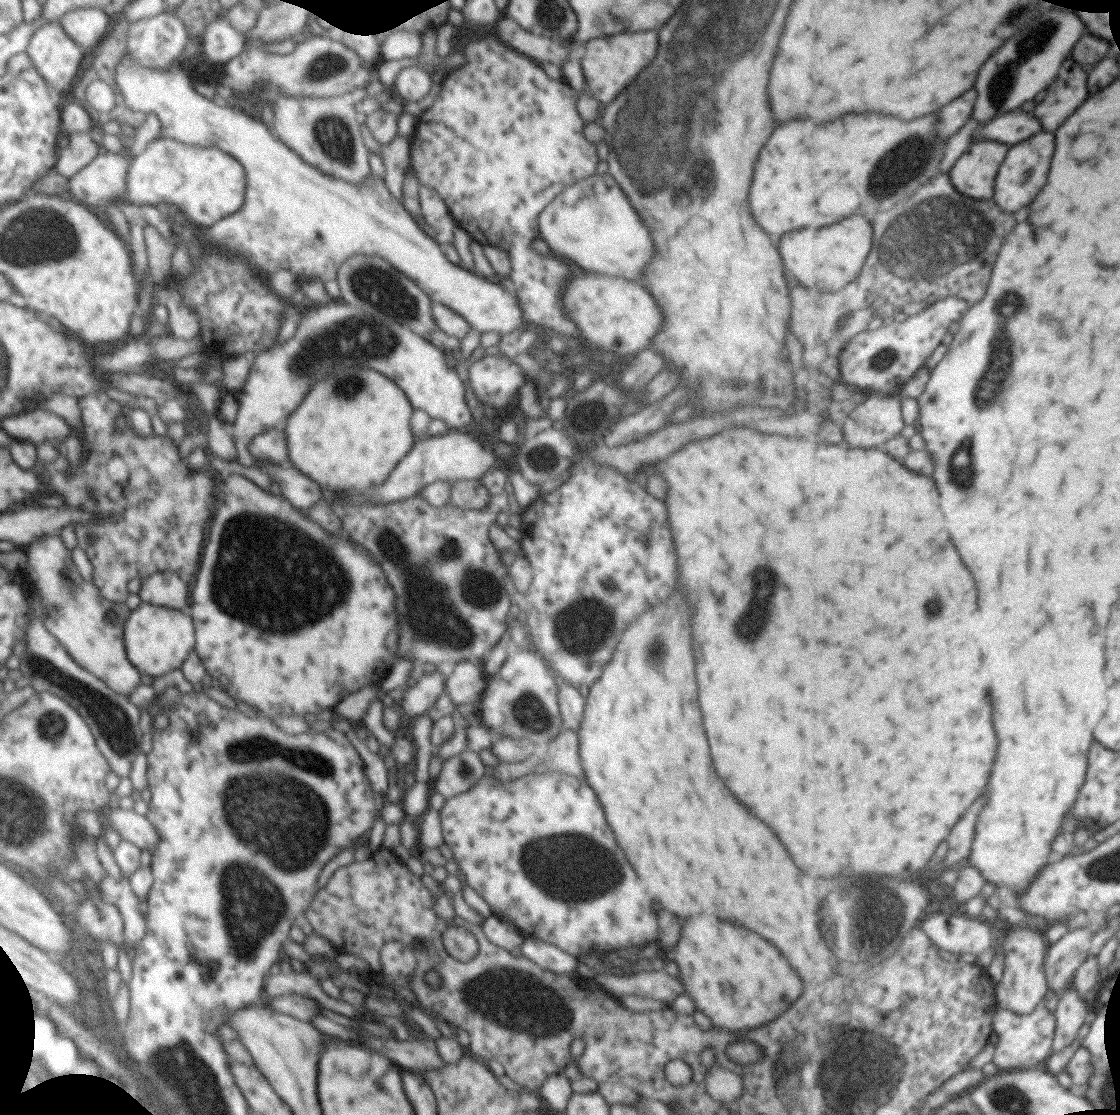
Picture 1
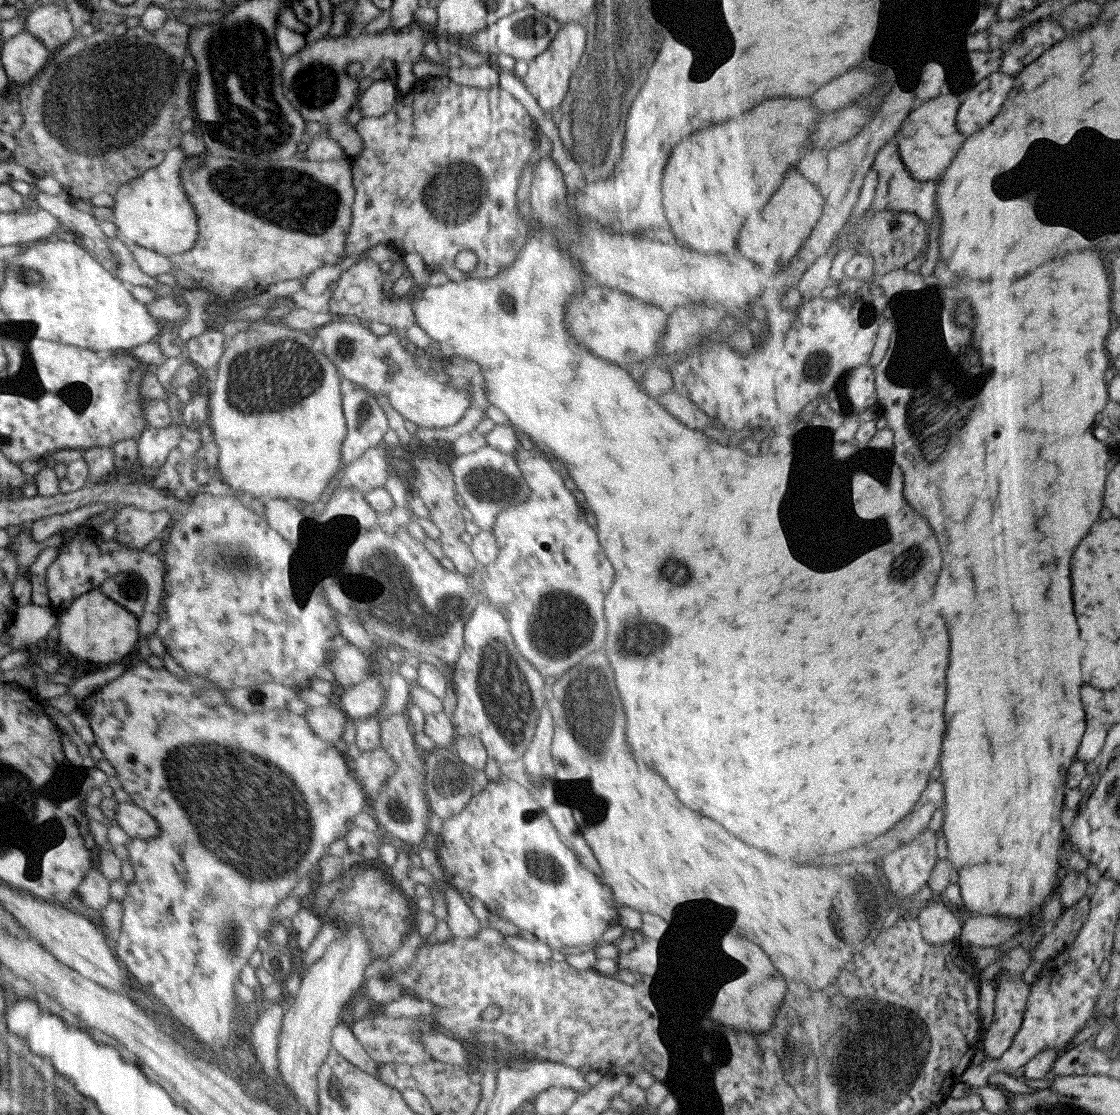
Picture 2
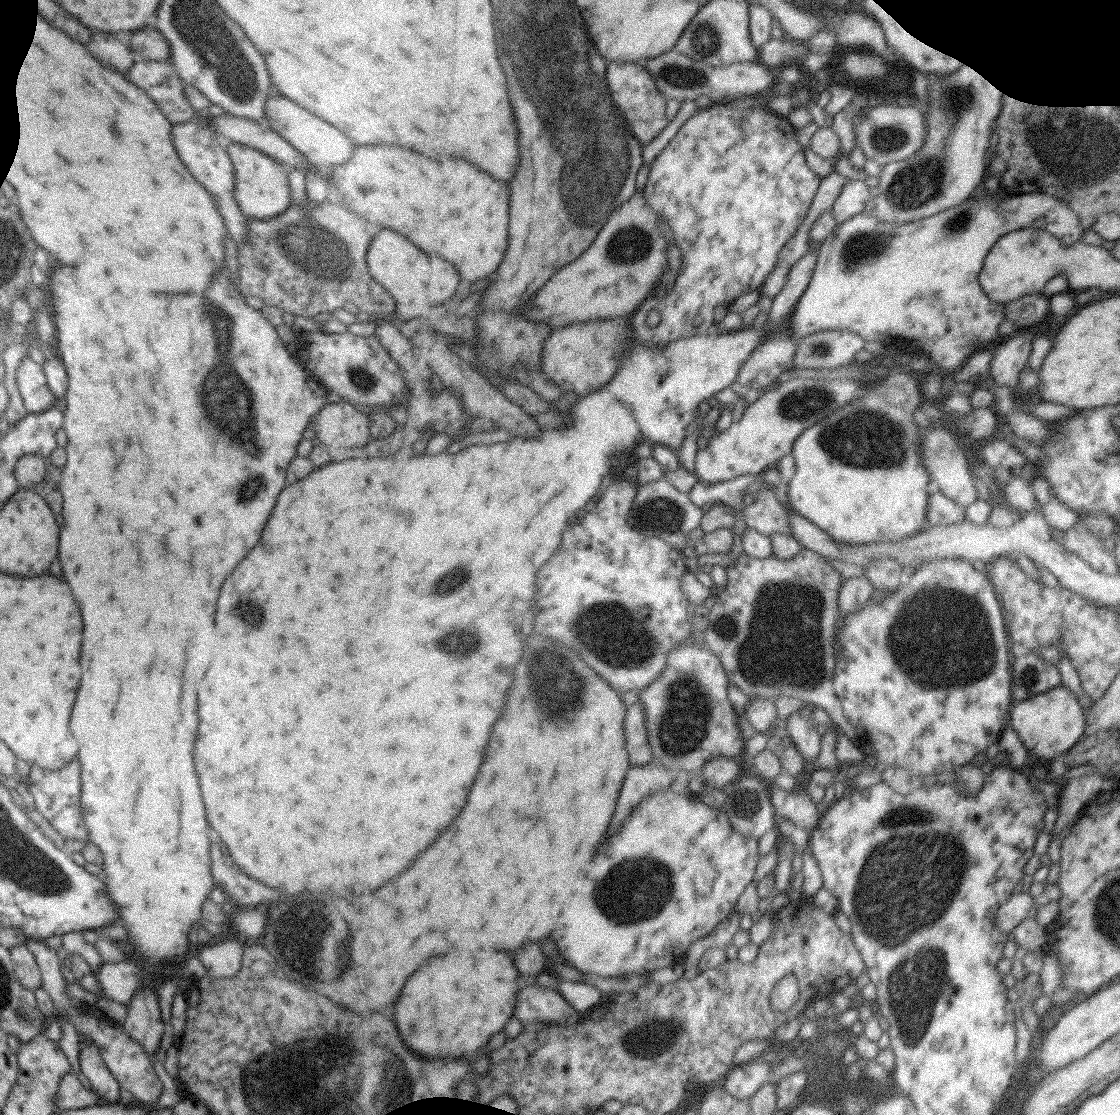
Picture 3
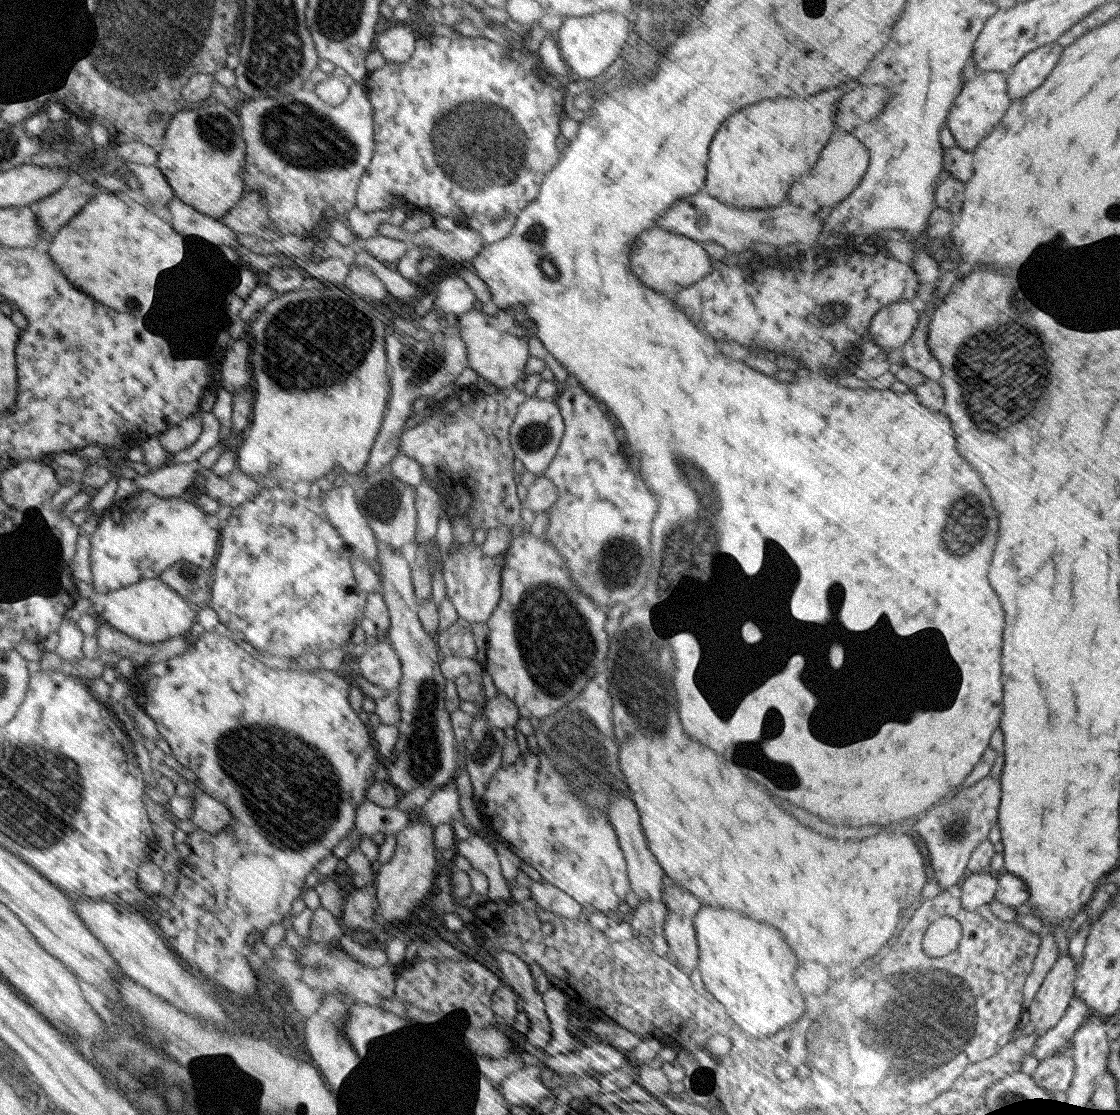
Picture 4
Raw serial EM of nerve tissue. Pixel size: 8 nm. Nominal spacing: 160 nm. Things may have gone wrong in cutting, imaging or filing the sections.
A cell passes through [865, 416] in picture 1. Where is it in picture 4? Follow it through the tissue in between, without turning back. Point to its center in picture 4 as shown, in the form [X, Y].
[893, 326]

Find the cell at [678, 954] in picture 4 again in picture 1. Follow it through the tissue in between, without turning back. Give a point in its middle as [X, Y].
[657, 986]

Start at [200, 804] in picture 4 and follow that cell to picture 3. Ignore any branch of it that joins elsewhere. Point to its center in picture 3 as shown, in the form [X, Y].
[1016, 910]

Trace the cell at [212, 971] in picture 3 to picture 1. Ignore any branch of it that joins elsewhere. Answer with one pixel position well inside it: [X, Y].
[956, 935]

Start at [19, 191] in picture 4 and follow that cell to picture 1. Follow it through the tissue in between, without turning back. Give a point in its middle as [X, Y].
[205, 185]

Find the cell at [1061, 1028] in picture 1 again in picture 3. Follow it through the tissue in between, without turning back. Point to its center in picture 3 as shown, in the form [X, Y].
[92, 1066]

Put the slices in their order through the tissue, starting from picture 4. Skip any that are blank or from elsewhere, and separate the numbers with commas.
4, 2, 3, 1

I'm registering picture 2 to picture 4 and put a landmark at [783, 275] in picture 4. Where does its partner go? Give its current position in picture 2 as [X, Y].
[753, 340]

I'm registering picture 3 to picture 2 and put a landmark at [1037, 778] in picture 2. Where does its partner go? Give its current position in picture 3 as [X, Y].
[115, 853]

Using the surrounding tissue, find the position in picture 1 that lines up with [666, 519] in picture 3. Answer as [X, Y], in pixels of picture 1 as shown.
[538, 481]

